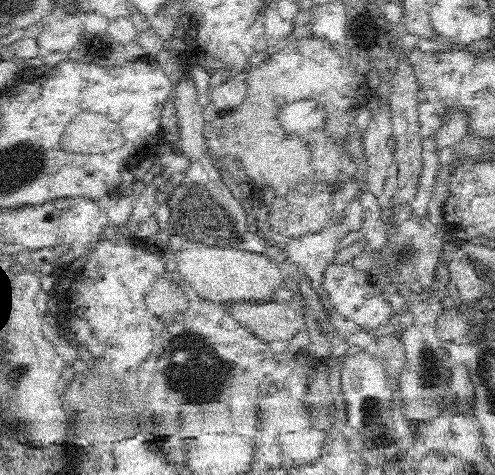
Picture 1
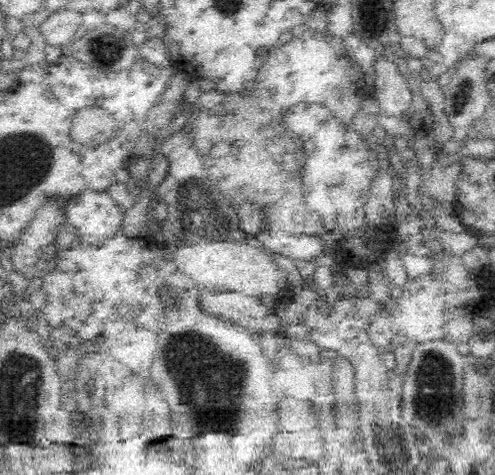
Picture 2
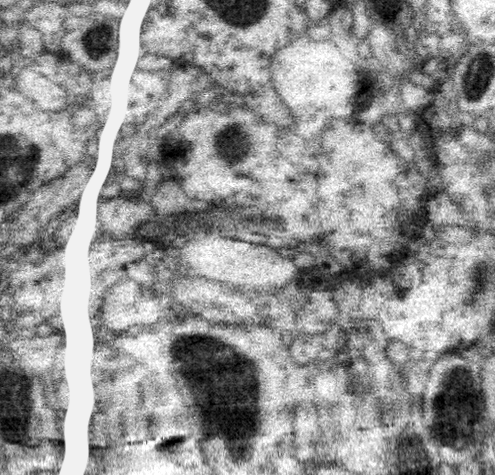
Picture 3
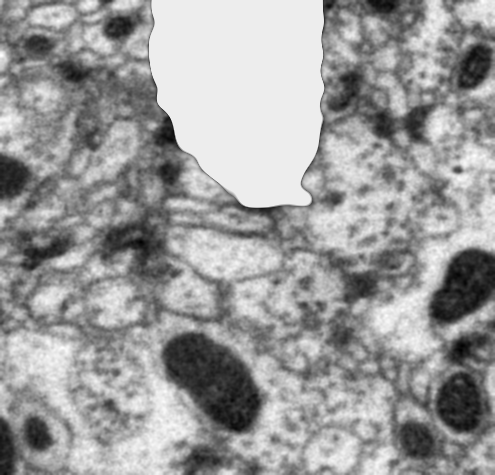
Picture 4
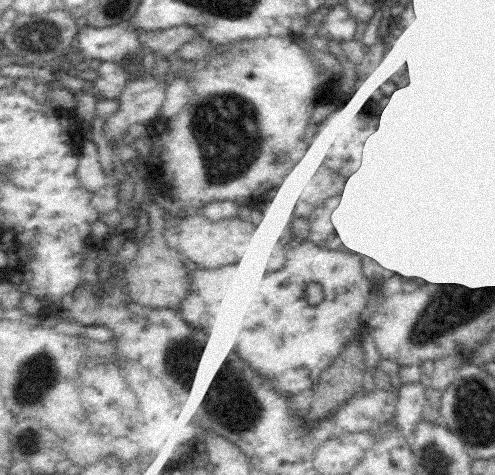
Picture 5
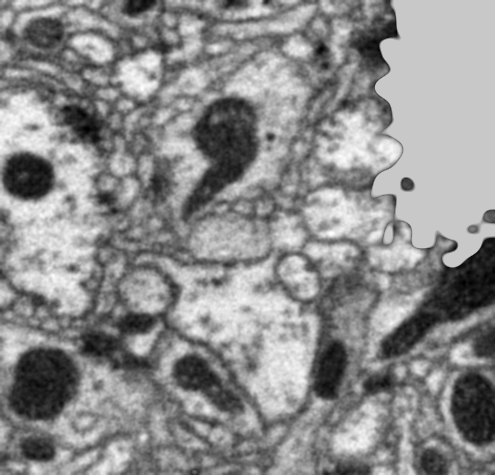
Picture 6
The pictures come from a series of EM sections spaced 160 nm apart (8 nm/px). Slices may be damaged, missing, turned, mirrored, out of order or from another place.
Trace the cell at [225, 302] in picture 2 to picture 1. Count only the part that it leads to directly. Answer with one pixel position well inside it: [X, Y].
[271, 321]

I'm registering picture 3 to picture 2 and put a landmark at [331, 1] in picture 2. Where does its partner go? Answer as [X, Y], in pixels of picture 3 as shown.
[341, 3]

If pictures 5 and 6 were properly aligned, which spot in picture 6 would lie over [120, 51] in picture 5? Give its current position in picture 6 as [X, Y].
[129, 57]

